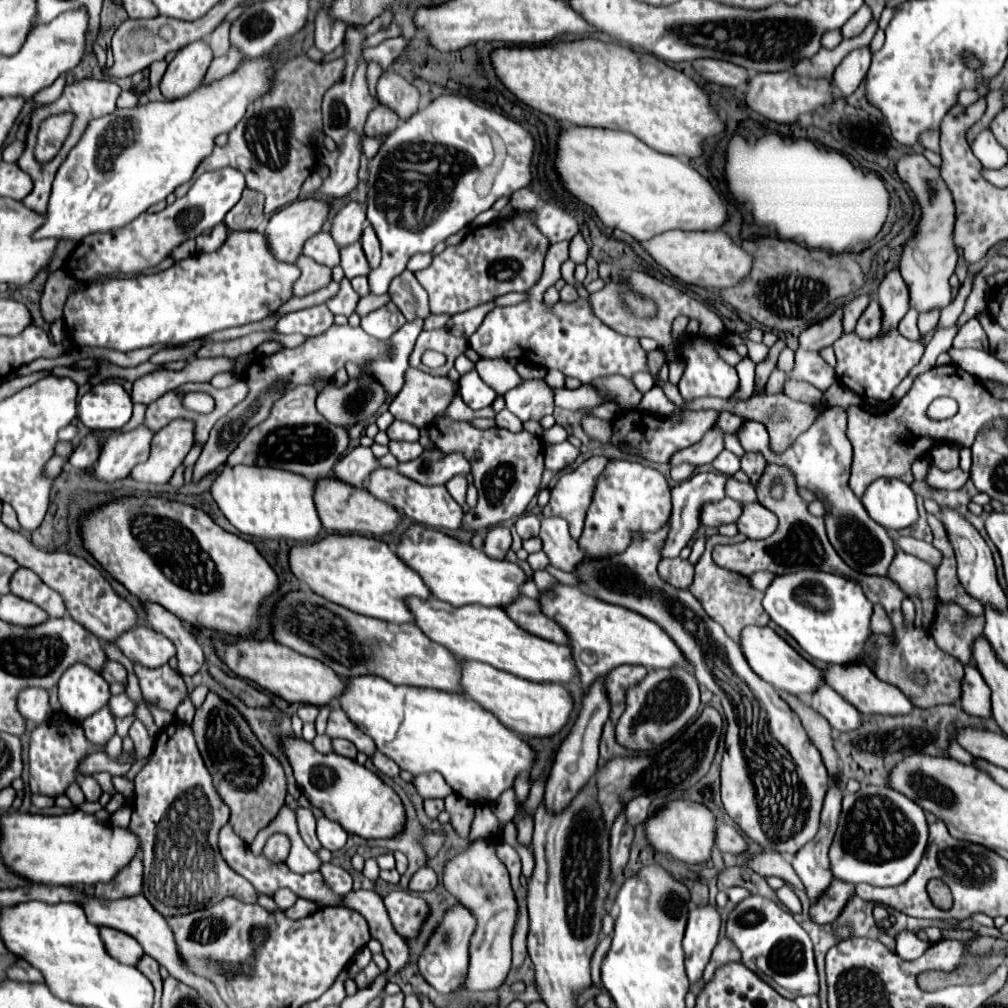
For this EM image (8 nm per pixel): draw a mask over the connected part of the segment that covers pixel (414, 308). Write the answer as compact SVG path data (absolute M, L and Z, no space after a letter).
M409 270L399 274L391 282L389 294L391 294L391 300L401 310L401 314L405 316L407 322L411 322L415 318L425 320L431 314L427 292L423 290L423 286L417 282L413 272L409 272Z

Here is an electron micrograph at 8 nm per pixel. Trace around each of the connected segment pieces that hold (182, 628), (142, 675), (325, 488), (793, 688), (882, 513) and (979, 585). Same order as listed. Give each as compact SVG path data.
M147 602L145 612L147 612L149 626L155 632L165 634L175 644L177 660L179 660L177 670L187 676L197 674L199 668L205 664L205 654L203 654L203 648L199 646L195 634L177 616L173 616L169 610L165 610L159 604Z
M133 664L133 672L139 678L143 696L163 710L175 712L177 704L187 694L181 674L177 670L171 670L169 664L159 668L143 668L141 664Z
M323 478L317 482L315 488L315 506L321 518L321 524L329 532L339 532L339 534L349 534L349 532L359 532L359 534L371 534L371 536L385 536L397 530L401 524L401 514L391 508L389 504L371 498L371 494L365 488L351 488L349 484L341 484L339 480L329 480Z
M749 626L743 630L741 636L741 650L753 668L757 676L761 676L765 682L773 684L777 690L785 690L795 696L811 696L815 690L819 690L821 684L825 684L823 672L815 668L811 662L807 662L803 656L799 656L779 634L775 634L769 626Z
M879 478L861 500L869 516L887 530L903 530L919 520L915 492L901 480Z
M941 506L941 522L943 522L947 536L949 536L949 542L955 550L957 574L959 574L963 588L967 588L967 592L971 596L975 596L977 600L981 600L983 604L989 604L989 606L999 608L999 610L1007 610L1007 598L1005 598L1003 588L997 582L995 562L993 562L991 550L989 550L987 542L983 540L983 536L977 532L977 528L959 510L955 510L951 506Z

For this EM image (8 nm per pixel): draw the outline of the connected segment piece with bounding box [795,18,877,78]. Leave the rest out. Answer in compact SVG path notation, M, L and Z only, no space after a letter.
M873 18L867 28L855 36L855 38L849 38L849 40L843 40L835 50L825 50L821 48L811 60L801 60L795 68L797 74L801 76L813 76L813 78L831 78L833 76L833 70L837 68L837 64L847 56L847 52L851 52L853 48L859 48L859 46L867 46L873 38L877 30L877 20Z

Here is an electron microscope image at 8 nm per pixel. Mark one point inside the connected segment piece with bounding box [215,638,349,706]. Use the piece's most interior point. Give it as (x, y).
(296, 678)

